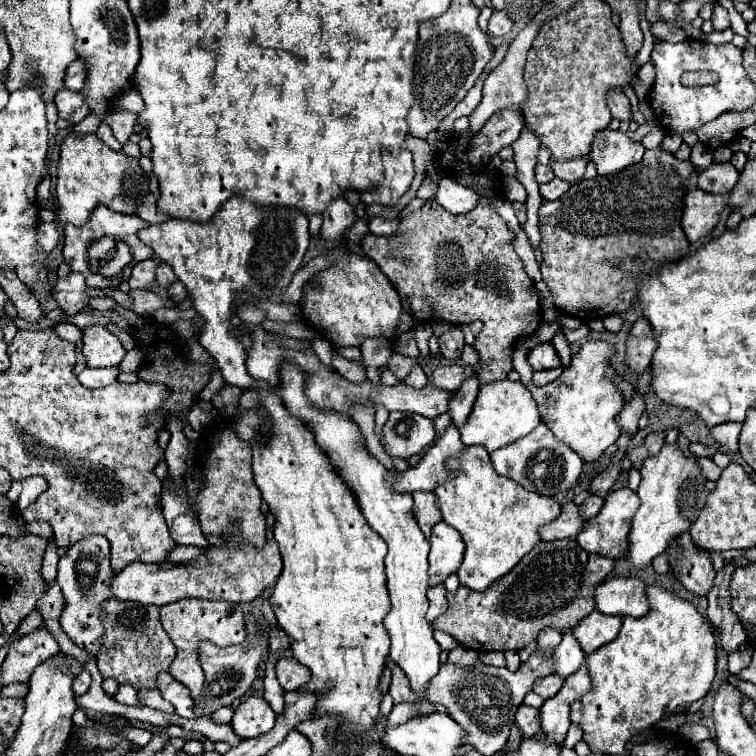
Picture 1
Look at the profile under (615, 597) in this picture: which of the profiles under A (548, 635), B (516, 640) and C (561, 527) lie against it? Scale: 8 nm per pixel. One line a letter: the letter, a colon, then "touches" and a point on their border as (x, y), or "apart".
A: apart
B: touches (594, 593)
C: apart

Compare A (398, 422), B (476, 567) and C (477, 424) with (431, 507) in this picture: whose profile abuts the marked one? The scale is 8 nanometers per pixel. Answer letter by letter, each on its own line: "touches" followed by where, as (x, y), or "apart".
A: apart
B: touches (438, 505)
C: apart

